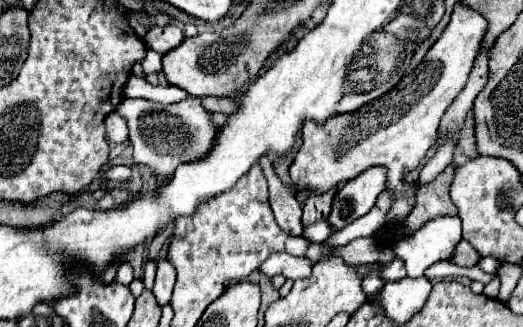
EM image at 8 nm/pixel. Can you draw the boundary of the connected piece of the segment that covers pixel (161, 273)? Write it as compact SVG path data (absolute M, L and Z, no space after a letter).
M164 259L158 263L158 271L156 271L156 283L154 283L154 297L158 301L160 307L170 303L170 295L172 295L172 287L174 287L174 267Z

